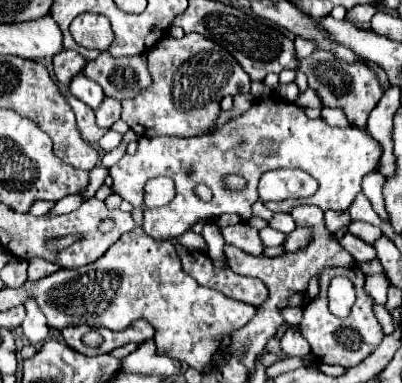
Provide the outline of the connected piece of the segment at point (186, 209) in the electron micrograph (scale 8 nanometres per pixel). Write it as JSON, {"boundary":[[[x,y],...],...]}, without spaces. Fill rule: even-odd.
{"boundary":[[[269,96],[269,98],[255,98],[253,100],[253,104],[251,104],[251,108],[247,110],[247,112],[243,112],[241,116],[237,116],[235,120],[229,120],[229,122],[225,122],[223,126],[219,126],[213,134],[207,134],[207,136],[199,136],[199,138],[179,138],[179,137],[168,137],[168,136],[157,136],[153,138],[141,138],[139,140],[139,148],[137,148],[137,152],[133,154],[133,156],[129,156],[129,154],[125,154],[111,170],[109,170],[109,174],[111,174],[111,178],[113,178],[113,184],[111,184],[111,192],[113,194],[117,194],[117,196],[121,196],[125,202],[129,202],[131,206],[143,206],[143,188],[145,188],[145,184],[147,184],[147,180],[151,180],[151,178],[157,178],[157,176],[169,176],[169,178],[173,178],[173,182],[175,182],[175,198],[167,204],[167,206],[163,206],[163,208],[153,208],[153,210],[147,210],[145,208],[145,212],[143,212],[143,230],[149,234],[149,236],[153,236],[155,240],[163,240],[163,238],[167,238],[167,236],[181,236],[181,234],[185,234],[193,224],[197,224],[197,222],[211,222],[211,220],[217,220],[221,214],[227,214],[227,212],[231,212],[231,214],[237,214],[237,216],[241,216],[241,218],[245,218],[245,216],[249,216],[249,210],[251,210],[251,204],[253,202],[257,202],[259,200],[259,194],[257,194],[257,184],[259,184],[259,178],[267,172],[267,170],[273,170],[273,168],[301,168],[301,170],[305,170],[307,174],[311,174],[317,182],[319,182],[319,190],[317,190],[317,194],[315,196],[311,196],[311,198],[303,198],[303,200],[297,200],[297,204],[291,204],[291,210],[293,210],[293,206],[301,206],[301,204],[313,204],[313,206],[319,206],[323,212],[325,210],[349,210],[349,206],[353,204],[353,200],[355,200],[355,196],[361,192],[361,180],[363,180],[363,176],[367,176],[369,172],[373,172],[375,170],[375,162],[381,158],[381,146],[379,146],[379,142],[377,140],[373,140],[369,134],[365,134],[365,132],[361,132],[359,128],[353,128],[353,126],[347,126],[347,128],[335,128],[335,126],[329,126],[323,118],[307,118],[305,116],[305,112],[301,110],[301,108],[297,108],[295,104],[291,104],[291,102],[285,102],[285,100],[281,100],[281,98],[277,98],[277,96]],[[225,174],[241,174],[243,178],[247,178],[247,190],[243,190],[243,192],[231,192],[231,190],[225,190],[225,186],[223,186],[223,176]],[[199,182],[203,182],[203,184],[207,184],[211,190],[213,190],[213,200],[211,202],[201,202],[195,194],[193,194],[193,186],[195,184],[199,184]]]}

